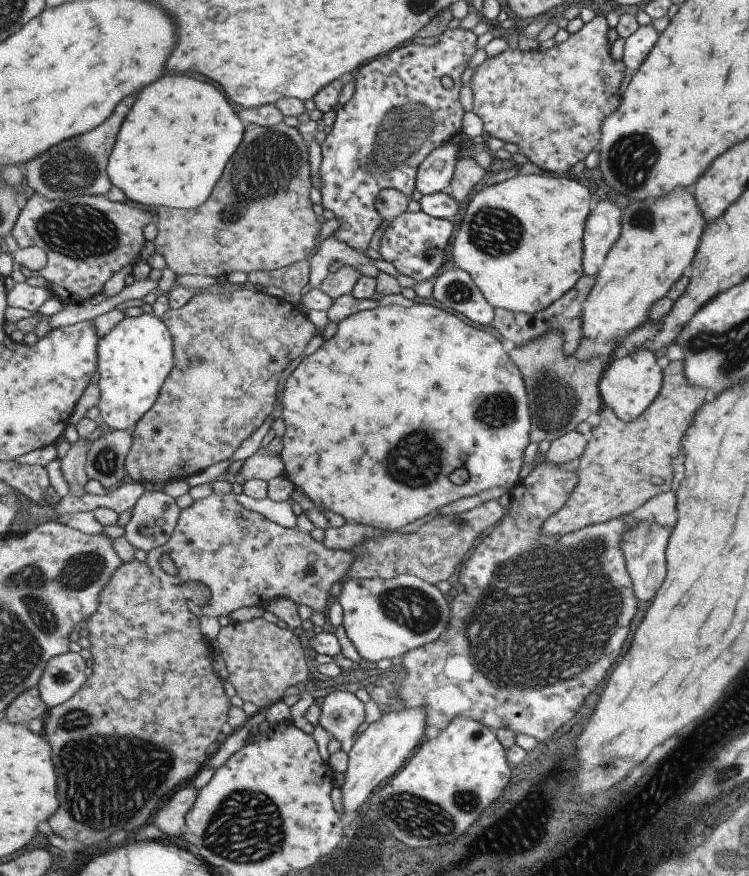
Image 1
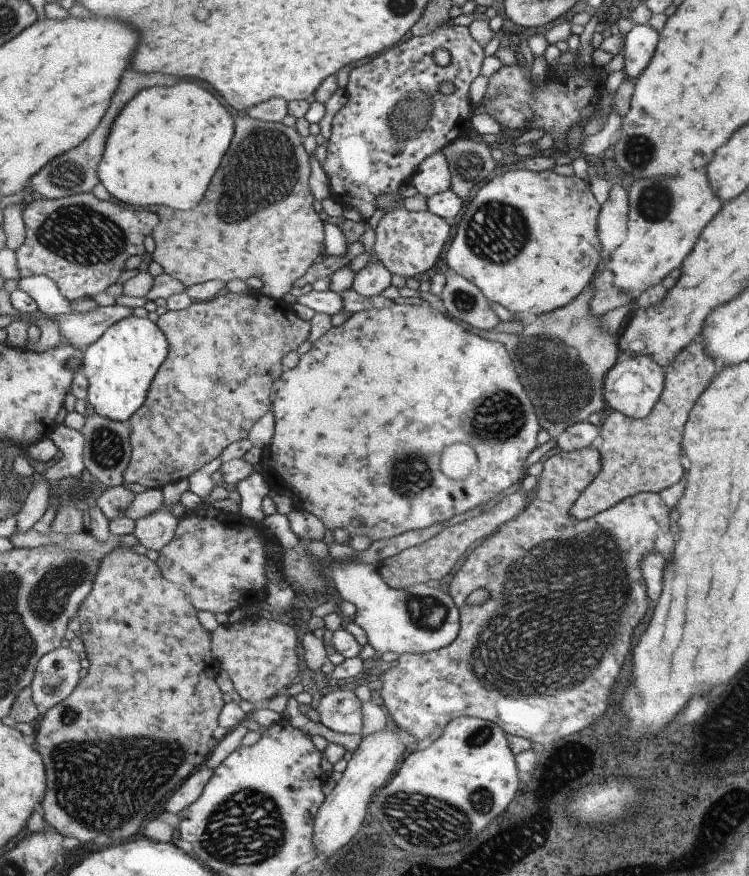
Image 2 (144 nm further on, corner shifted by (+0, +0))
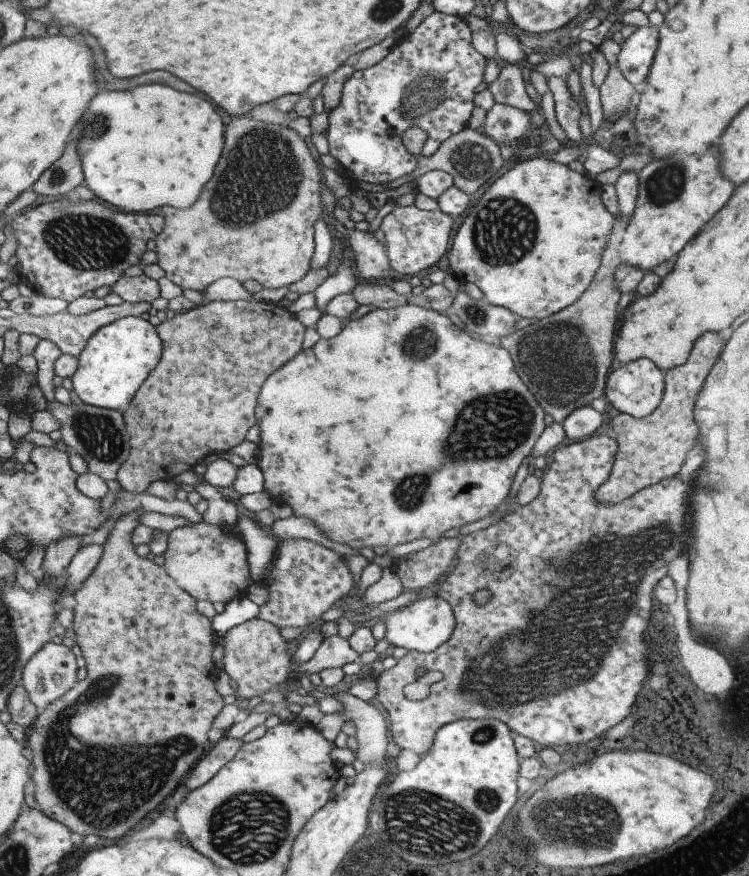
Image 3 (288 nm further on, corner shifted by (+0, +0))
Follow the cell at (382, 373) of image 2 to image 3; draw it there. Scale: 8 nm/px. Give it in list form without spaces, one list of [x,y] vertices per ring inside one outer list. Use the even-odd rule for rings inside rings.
[[[411,304],[395,310],[373,310],[365,318],[353,318],[345,322],[339,336],[331,340],[319,340],[311,350],[301,352],[295,360],[283,366],[283,370],[277,370],[265,384],[267,386],[263,386],[263,394],[259,398],[257,408],[261,428],[259,466],[265,472],[265,492],[273,496],[275,502],[289,504],[295,516],[309,518],[311,522],[315,522],[317,528],[321,528],[321,532],[329,536],[333,542],[349,544],[355,550],[363,546],[369,546],[371,550],[377,546],[393,548],[397,544],[413,542],[417,538],[429,538],[431,542],[437,542],[443,538],[445,532],[453,528],[485,520],[491,514],[499,512],[499,508],[513,490],[517,470],[521,468],[523,460],[531,454],[547,426],[547,410],[541,406],[539,398],[531,392],[531,388],[527,388],[527,384],[523,382],[515,358],[507,348],[499,348],[485,338],[475,340],[469,334],[465,334],[465,330],[455,326],[445,314]]]

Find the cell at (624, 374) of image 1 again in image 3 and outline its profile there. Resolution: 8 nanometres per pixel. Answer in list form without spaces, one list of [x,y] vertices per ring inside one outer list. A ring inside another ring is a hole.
[[[639,358],[633,362],[627,362],[615,370],[611,370],[611,378],[607,378],[607,402],[621,414],[629,414],[635,420],[641,420],[649,416],[661,402],[663,390],[665,390],[665,372],[661,372],[653,362],[647,358]]]

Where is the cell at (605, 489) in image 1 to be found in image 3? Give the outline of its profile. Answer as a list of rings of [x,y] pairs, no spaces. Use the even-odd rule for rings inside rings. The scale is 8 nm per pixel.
[[[701,334],[695,340],[693,350],[689,352],[689,358],[681,366],[675,366],[665,372],[663,398],[649,416],[635,420],[629,414],[617,414],[611,420],[611,428],[615,432],[613,438],[619,446],[619,452],[615,454],[615,468],[611,470],[611,478],[607,478],[607,482],[603,482],[603,486],[599,486],[599,490],[595,492],[599,504],[619,504],[631,498],[635,492],[679,474],[685,454],[697,444],[697,424],[693,420],[693,406],[697,394],[703,388],[705,378],[721,352],[723,342],[717,334]]]

